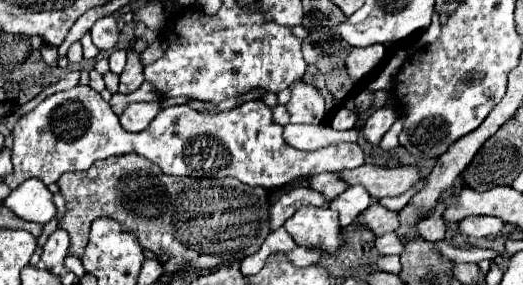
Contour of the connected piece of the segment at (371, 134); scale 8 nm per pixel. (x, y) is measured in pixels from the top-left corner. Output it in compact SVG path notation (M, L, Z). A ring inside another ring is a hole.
M381 107L381 109L375 109L373 115L367 119L365 127L363 127L363 133L365 133L365 139L371 143L371 145L377 145L381 141L381 137L389 131L389 127L395 123L397 115L395 115L395 109L391 107Z

